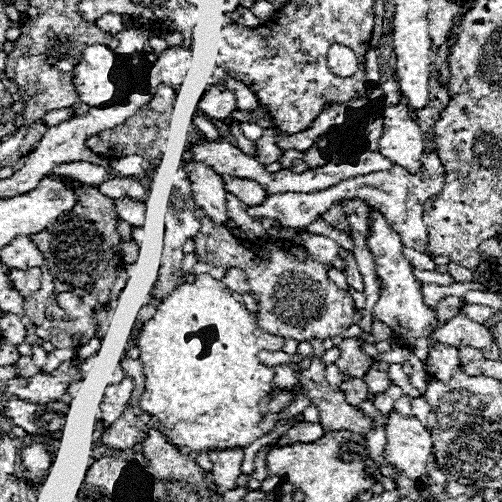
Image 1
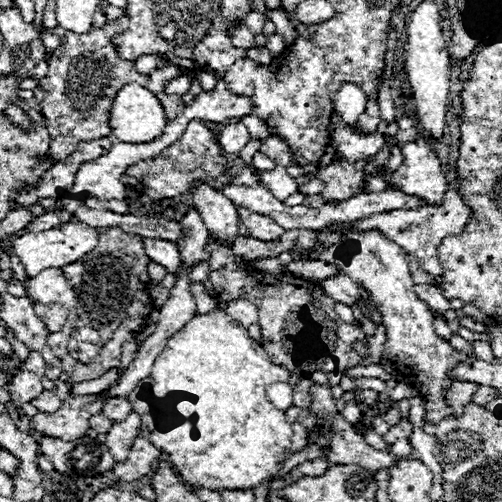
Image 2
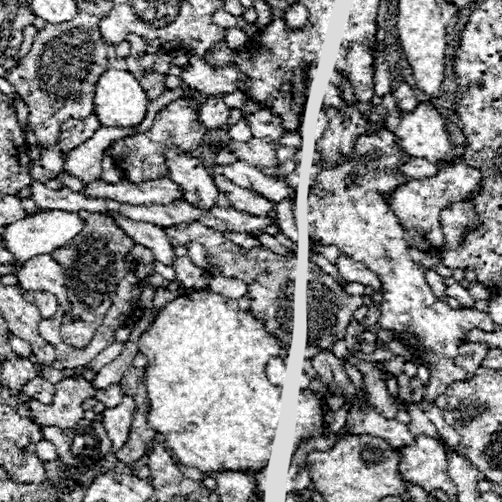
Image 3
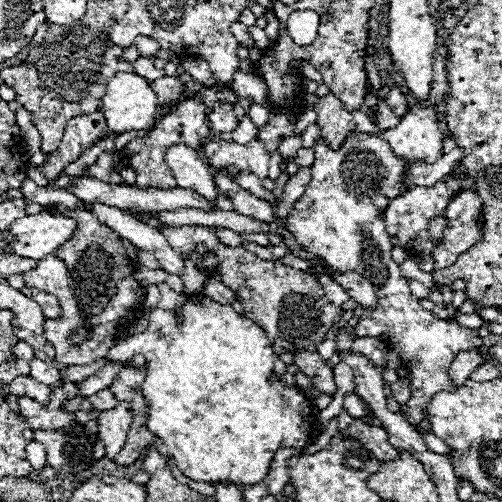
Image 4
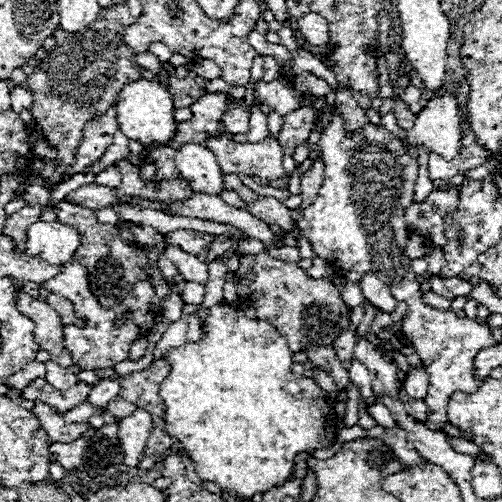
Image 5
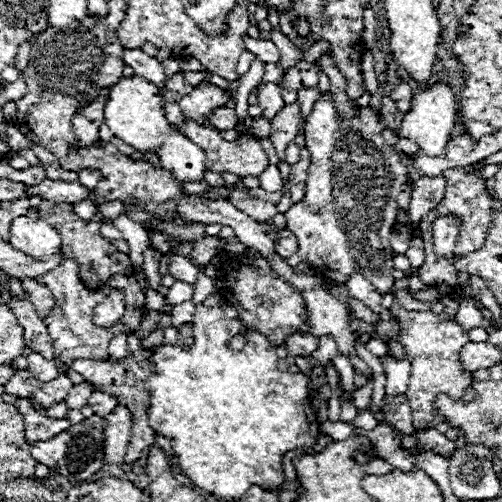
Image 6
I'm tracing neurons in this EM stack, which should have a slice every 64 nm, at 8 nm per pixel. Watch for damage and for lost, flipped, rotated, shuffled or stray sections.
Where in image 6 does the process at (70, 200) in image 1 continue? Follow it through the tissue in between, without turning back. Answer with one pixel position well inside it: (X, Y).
(35, 238)

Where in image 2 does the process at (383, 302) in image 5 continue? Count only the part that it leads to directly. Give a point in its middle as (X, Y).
(343, 290)

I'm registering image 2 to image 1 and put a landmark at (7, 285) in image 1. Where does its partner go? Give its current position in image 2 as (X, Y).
(32, 319)

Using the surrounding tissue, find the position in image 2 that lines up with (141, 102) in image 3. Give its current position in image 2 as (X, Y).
(162, 121)

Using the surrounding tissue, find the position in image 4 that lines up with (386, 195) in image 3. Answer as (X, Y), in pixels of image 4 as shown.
(375, 204)

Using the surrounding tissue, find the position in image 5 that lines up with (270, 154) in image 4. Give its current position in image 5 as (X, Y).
(284, 156)

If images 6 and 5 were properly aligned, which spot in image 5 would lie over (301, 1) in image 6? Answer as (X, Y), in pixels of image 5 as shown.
(313, 3)

